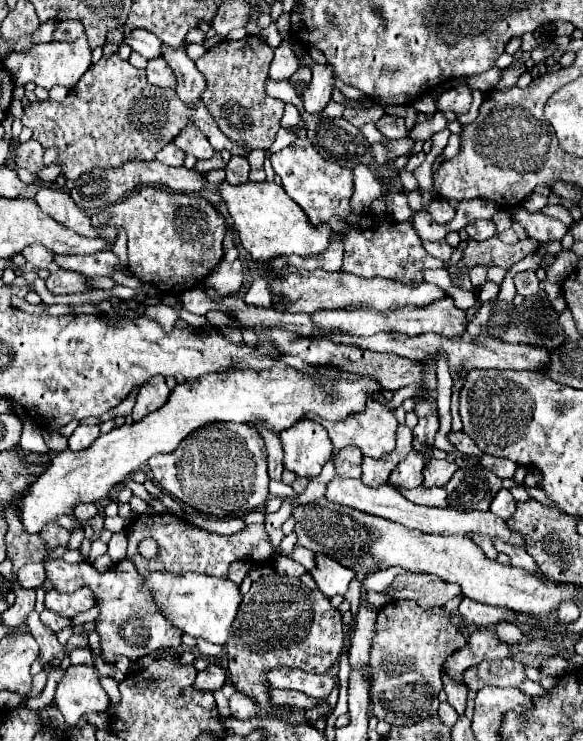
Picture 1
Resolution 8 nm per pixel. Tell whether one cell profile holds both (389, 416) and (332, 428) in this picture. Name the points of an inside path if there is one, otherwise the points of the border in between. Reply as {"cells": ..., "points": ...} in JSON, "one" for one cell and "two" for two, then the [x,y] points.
{"cells":"one","points":[[360,432]]}

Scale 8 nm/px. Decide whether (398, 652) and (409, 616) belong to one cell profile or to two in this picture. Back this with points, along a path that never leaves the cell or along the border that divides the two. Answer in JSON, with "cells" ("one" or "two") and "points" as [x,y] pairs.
{"cells":"one","points":[[407,634]]}

